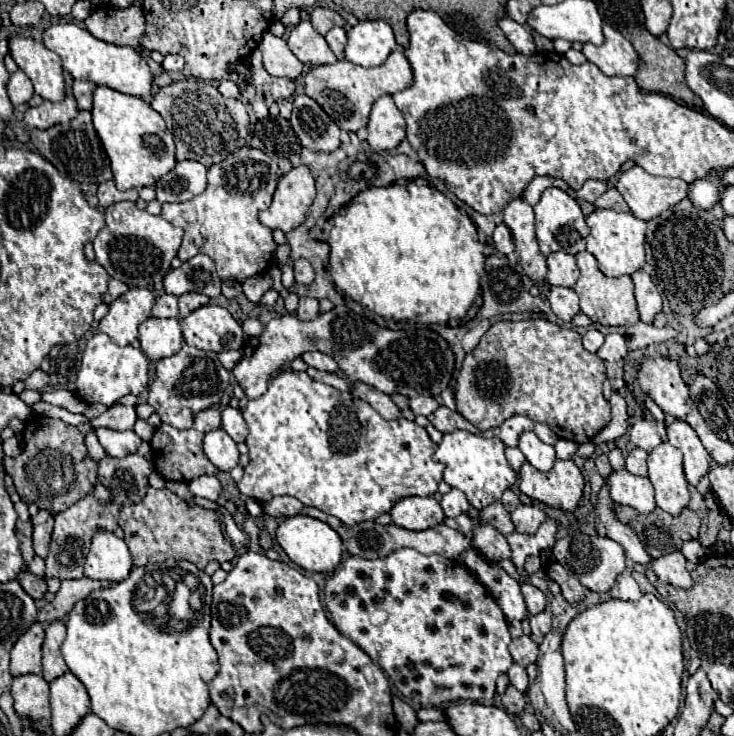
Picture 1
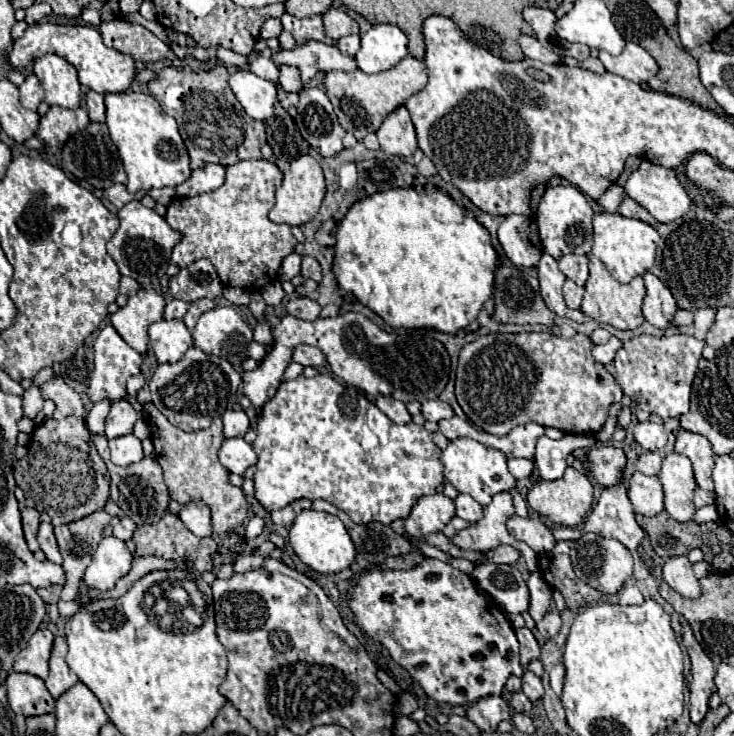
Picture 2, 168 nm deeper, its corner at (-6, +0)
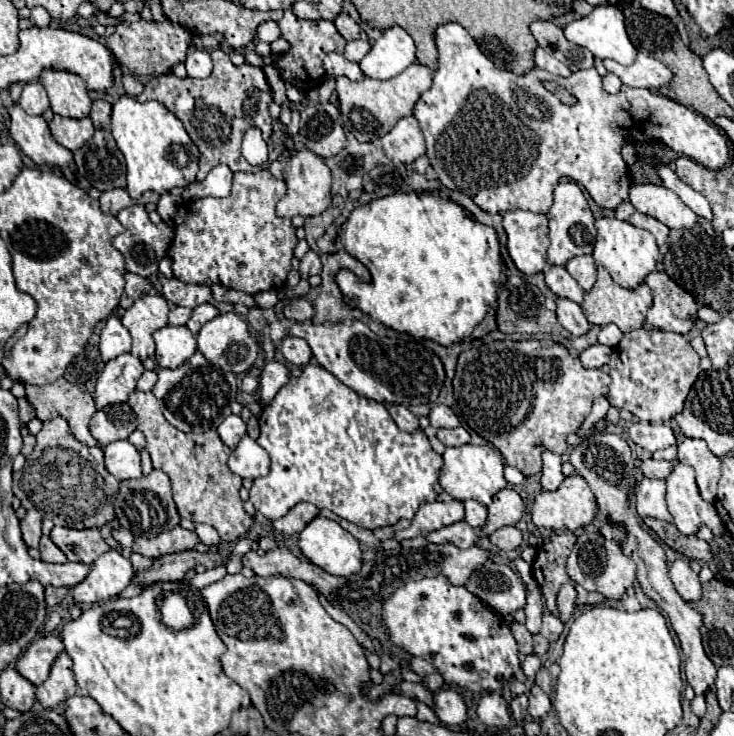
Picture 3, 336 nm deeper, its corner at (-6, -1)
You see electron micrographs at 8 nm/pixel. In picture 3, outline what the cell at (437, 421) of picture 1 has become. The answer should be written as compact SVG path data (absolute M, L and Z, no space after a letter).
M463 427L439 429L439 431L437 431L437 437L439 437L439 441L441 441L445 447L459 447L459 445L465 445L465 443L471 441L471 435L469 435Z

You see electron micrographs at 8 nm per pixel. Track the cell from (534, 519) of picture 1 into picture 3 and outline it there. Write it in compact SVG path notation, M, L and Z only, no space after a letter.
M509 525L509 527L497 529L489 539L495 547L499 547L503 551L511 551L511 549L517 549L523 543L523 533L515 525Z

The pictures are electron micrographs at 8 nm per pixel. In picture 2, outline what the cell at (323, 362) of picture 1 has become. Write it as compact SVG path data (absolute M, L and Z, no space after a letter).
M297 344L293 348L293 362L299 362L301 366L313 366L313 368L319 368L325 364L325 356L319 348L315 346L309 346L309 344Z

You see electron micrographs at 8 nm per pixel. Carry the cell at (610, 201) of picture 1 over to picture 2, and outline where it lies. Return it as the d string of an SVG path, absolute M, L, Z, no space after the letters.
M627 196L627 198L623 200L623 204L619 206L619 214L621 214L621 216L627 216L627 218L643 220L643 222L647 222L647 224L651 224L651 226L657 228L657 220L655 220L645 208L641 208L635 200L631 200L629 196Z

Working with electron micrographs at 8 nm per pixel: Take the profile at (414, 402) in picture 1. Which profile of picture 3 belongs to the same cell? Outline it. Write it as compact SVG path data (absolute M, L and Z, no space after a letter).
M433 405L431 413L429 413L429 421L431 421L431 427L435 427L435 429L459 425L459 419L451 411L451 407L447 407L447 405Z

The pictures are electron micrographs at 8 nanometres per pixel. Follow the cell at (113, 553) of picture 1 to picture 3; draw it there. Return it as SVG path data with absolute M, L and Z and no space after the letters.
M115 549L107 551L91 563L87 577L73 587L73 599L79 605L109 601L131 583L133 573L129 559Z

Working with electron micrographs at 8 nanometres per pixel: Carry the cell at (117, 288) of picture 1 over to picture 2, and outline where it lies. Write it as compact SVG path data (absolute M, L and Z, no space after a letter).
M123 276L121 278L121 288L119 288L119 292L123 294L123 296L133 296L133 294L137 294L141 290L141 286L139 286L139 282L137 280L133 280L133 278L129 278L129 276Z

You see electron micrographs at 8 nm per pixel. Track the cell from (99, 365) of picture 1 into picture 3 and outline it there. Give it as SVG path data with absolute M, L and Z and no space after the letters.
M111 315L105 323L105 327L101 329L101 341L99 341L99 351L101 351L101 359L113 361L123 353L131 351L131 335L129 331L121 325L117 315Z

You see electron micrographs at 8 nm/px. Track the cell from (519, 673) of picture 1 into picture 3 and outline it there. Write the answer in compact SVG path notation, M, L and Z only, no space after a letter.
M533 685L527 697L529 697L529 715L533 719L541 719L543 715L547 715L547 711L551 709L551 701L549 695L539 685Z

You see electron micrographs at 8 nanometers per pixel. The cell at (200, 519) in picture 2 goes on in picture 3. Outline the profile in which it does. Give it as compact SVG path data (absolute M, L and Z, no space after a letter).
M197 523L197 525L195 525L195 533L197 533L197 535L199 535L199 539L201 539L205 545L209 545L209 547L217 547L217 545L221 543L221 539L219 539L217 531L215 531L215 529L211 529L209 525Z

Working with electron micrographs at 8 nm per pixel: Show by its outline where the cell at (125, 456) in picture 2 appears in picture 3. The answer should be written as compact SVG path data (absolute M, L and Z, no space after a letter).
M113 441L105 449L105 467L115 479L137 479L141 477L139 451L127 441Z

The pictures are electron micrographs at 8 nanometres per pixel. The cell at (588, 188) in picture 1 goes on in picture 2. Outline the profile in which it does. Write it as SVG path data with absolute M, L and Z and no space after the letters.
M613 184L597 202L607 210L607 212L611 212L611 214L615 214L617 212L617 208L619 208L619 204L621 204L621 200L625 198L627 194L625 194L625 190L623 190L623 186L617 186L617 184Z

